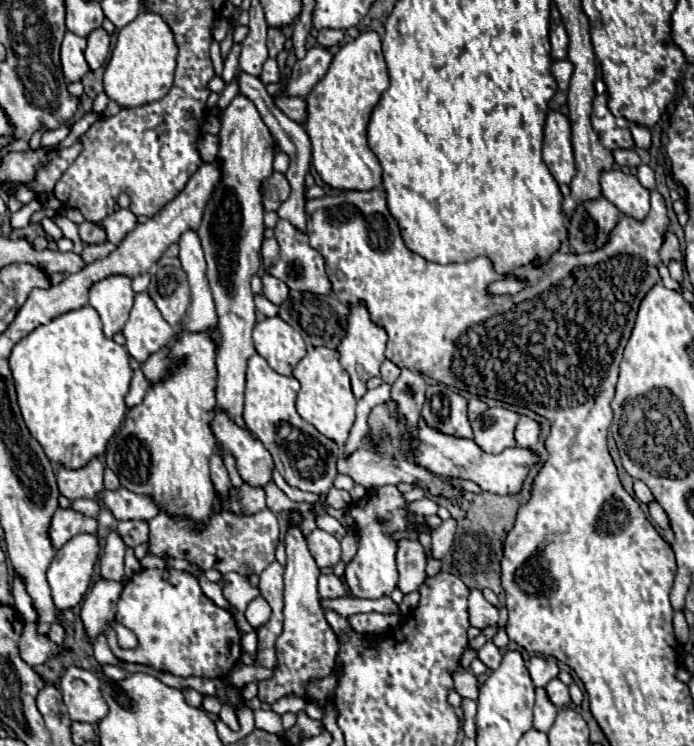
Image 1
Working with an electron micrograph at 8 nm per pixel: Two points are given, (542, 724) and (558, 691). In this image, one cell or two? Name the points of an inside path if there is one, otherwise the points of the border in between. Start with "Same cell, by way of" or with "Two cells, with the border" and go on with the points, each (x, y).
Two cells, with the border (545, 687), (546, 692), (550, 697), (550, 700), (559, 709)

